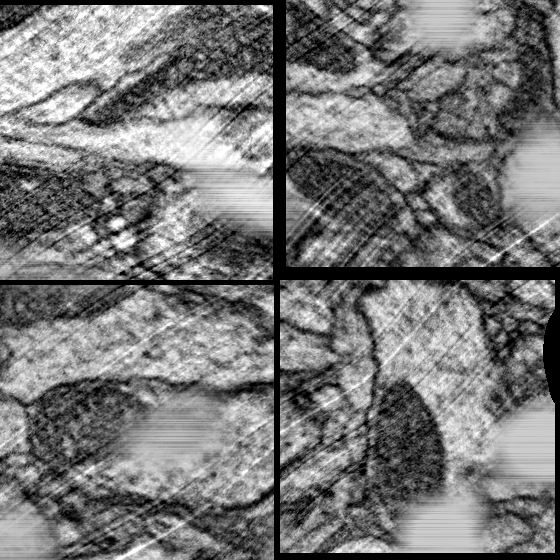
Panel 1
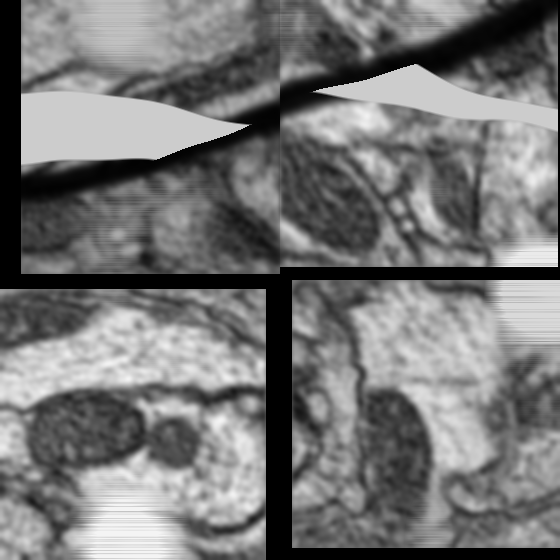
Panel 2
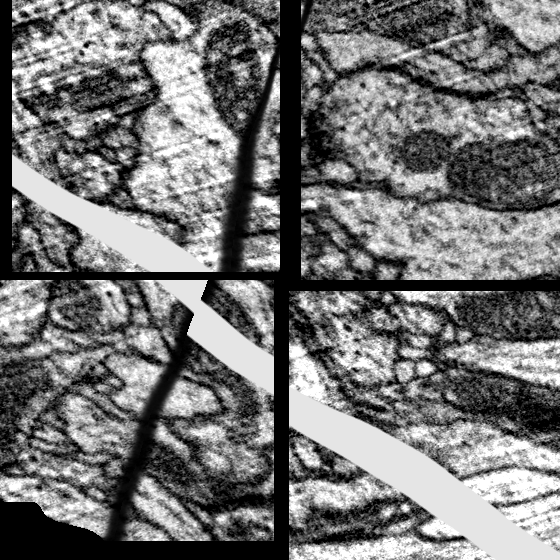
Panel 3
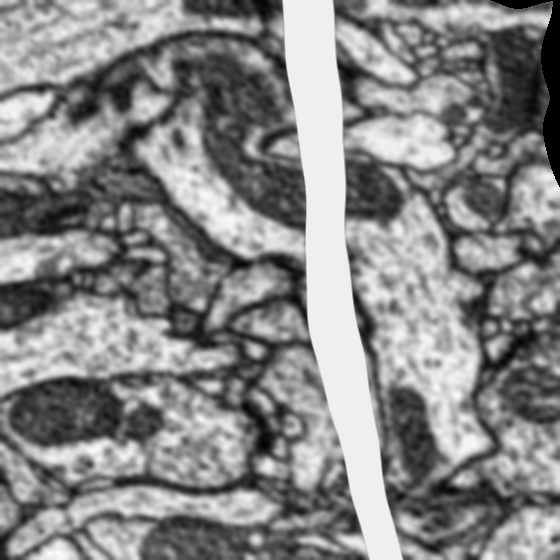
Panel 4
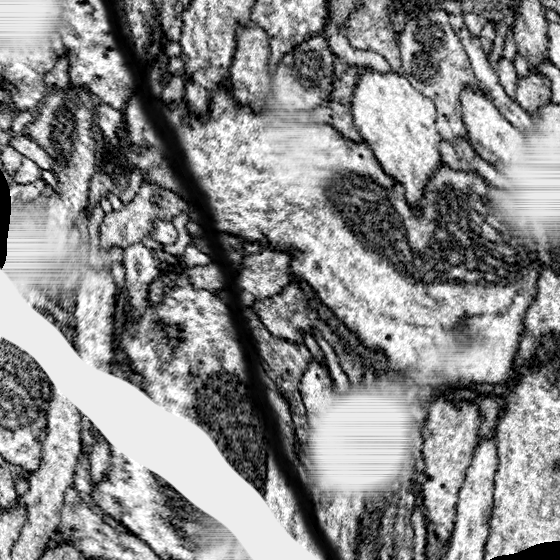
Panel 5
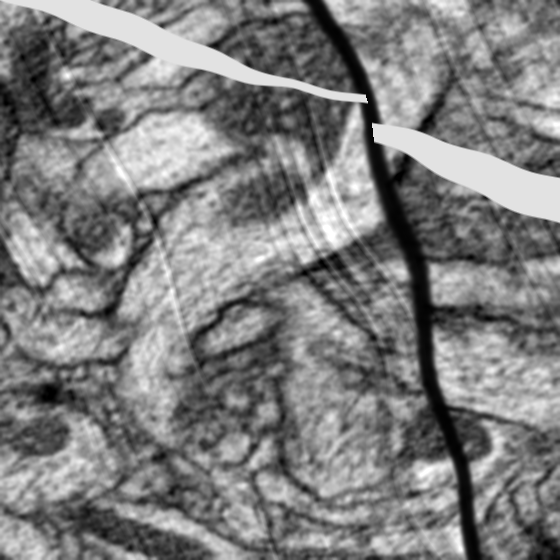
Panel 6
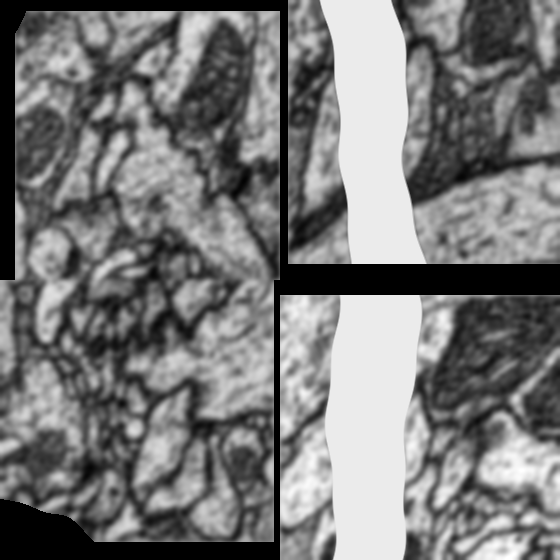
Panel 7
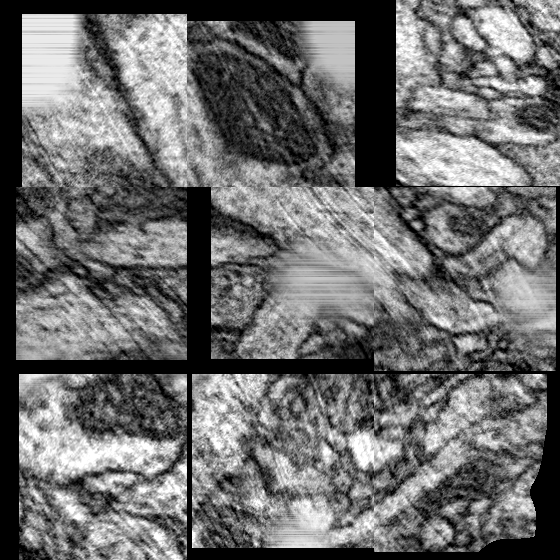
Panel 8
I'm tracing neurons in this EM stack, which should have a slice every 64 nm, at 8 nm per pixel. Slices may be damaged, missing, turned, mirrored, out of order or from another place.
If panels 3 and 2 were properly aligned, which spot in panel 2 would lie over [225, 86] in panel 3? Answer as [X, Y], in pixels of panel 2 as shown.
[406, 435]

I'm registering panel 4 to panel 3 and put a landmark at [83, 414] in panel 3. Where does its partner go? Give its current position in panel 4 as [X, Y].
[456, 104]

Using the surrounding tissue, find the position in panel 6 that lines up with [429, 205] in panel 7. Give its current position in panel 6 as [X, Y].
[380, 221]

